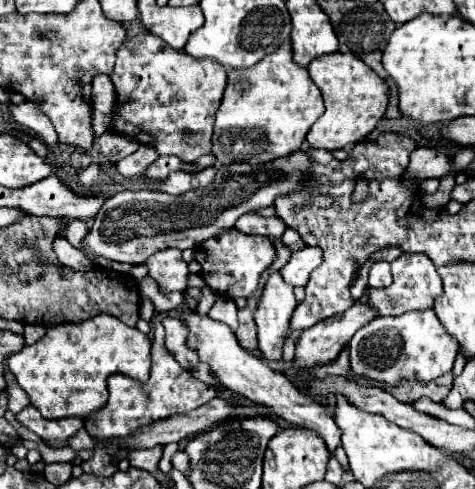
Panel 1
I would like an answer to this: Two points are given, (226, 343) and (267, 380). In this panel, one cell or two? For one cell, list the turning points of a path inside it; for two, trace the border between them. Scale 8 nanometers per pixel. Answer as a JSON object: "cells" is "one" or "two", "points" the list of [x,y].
{"cells":"one","points":[[252,377]]}

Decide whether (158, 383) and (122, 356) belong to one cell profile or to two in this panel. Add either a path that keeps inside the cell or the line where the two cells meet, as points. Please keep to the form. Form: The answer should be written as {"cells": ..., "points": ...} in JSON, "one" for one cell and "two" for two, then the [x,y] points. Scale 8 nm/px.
{"cells":"two","points":[[101,409],[107,403],[107,380],[110,375],[121,373],[141,382],[148,381],[151,373],[152,339]]}

